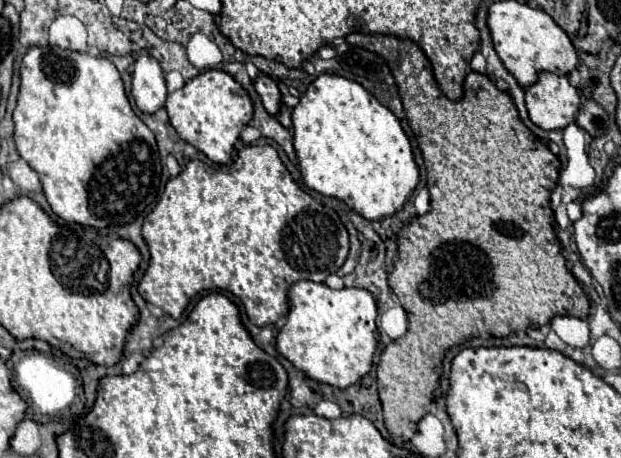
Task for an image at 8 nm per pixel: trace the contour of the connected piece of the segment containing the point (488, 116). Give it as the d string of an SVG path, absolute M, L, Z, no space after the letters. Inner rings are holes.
M349 34L347 42L353 46L363 46L371 52L377 52L379 56L383 56L387 60L387 64L391 66L391 72L397 80L399 86L399 94L403 100L403 108L407 114L407 120L413 128L413 134L419 142L419 148L423 152L425 158L425 166L427 166L427 186L431 192L431 212L417 216L415 220L411 220L409 226L405 226L399 232L399 260L395 262L391 274L389 274L389 286L391 290L397 294L401 306L407 310L409 314L409 330L405 336L401 336L399 340L391 342L383 354L381 354L381 362L377 368L377 382L379 382L379 398L383 404L383 416L385 416L385 426L389 430L389 434L393 438L399 438L401 442L409 442L415 432L417 432L417 422L429 412L431 400L433 400L433 392L439 386L439 378L443 372L443 358L445 354L457 346L463 344L469 338L503 338L509 336L515 330L527 330L531 328L541 328L545 324L551 322L553 316L577 316L577 318L587 318L589 316L589 298L583 290L583 286L575 280L575 276L567 270L565 266L565 258L561 254L561 242L557 242L557 234L553 228L553 210L551 206L551 190L559 184L559 170L561 170L561 162L559 158L549 150L549 146L545 142L541 142L519 118L517 108L513 106L513 100L509 98L509 94L497 90L497 86L479 72L471 72L467 76L467 88L465 88L465 98L463 100L449 100L437 86L437 80L433 76L431 64L425 58L423 50L413 42L413 40L401 40L397 36L387 36L387 34Z

